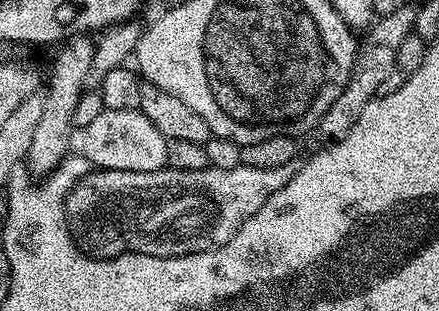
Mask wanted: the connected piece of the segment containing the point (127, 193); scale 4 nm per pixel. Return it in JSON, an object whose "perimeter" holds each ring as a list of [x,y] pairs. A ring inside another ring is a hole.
{"perimeter":[[[294,163],[280,169],[202,169],[181,171],[165,166],[156,171],[108,171],[91,173],[79,179],[66,198],[66,215],[82,251],[99,259],[111,259],[117,255],[151,255],[166,259],[169,255],[194,255],[198,251],[210,251],[230,242],[230,238],[242,228],[244,221],[252,217],[296,173]]]}

